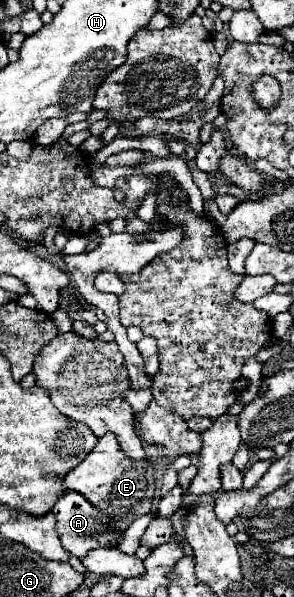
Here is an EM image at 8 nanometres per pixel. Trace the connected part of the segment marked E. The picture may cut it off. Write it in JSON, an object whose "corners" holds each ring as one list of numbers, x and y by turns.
{"corners":[[106,433,102,439,98,439,96,447,86,455,86,459,68,471,64,483,68,491,82,493,90,503,96,503,96,507,106,509,112,519,116,521,128,521,132,523,140,515,148,513,152,509,154,489,156,489,156,463,150,459,126,459,126,453,118,447,118,441,112,433]]}

